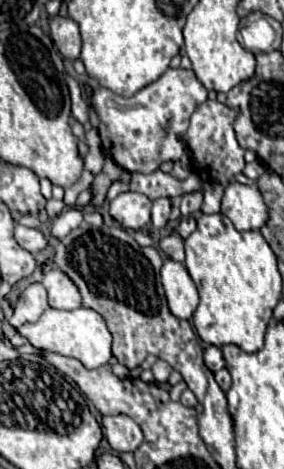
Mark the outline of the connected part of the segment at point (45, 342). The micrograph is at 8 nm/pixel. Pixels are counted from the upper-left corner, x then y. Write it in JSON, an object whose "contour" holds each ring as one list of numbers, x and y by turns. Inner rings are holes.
{"contour":[[47,308,37,322,23,324,17,332,23,334,35,348,77,358,89,370,107,364,111,358,111,332,107,330,105,320,95,310,89,310,89,308,77,308,69,312]]}

